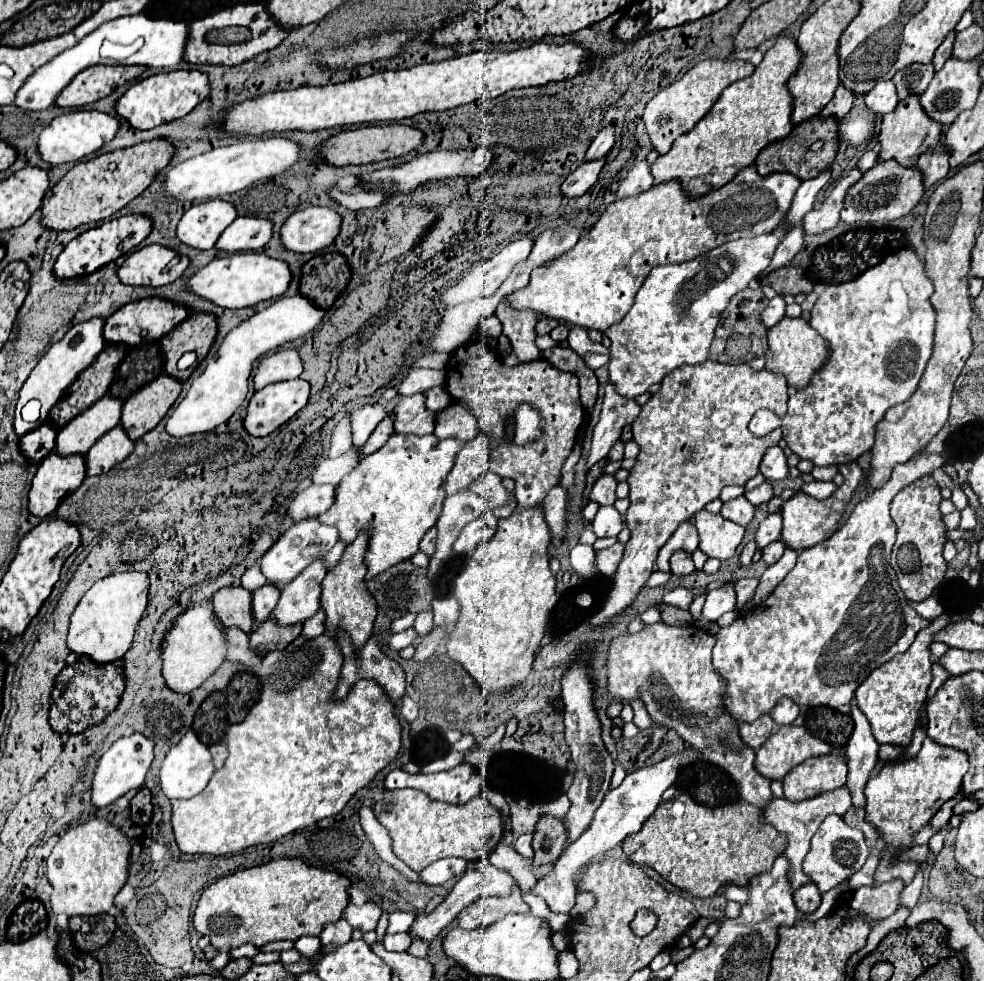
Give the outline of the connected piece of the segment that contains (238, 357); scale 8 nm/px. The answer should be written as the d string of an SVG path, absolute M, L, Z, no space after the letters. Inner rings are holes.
M281 297L267 309L255 313L245 319L241 325L231 329L217 349L215 357L207 361L205 371L191 383L191 389L183 397L183 401L175 407L171 417L165 423L165 431L173 437L185 437L195 433L213 431L217 425L225 423L245 401L247 397L247 381L253 367L253 361L265 355L271 349L281 347L287 341L295 341L307 333L311 333L323 317L323 309L309 303L309 299Z

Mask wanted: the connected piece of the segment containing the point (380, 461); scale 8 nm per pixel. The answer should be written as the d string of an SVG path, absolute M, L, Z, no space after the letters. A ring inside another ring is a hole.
M391 435L381 449L367 455L349 477L339 481L337 501L317 519L323 525L335 527L339 541L345 545L355 541L359 529L371 529L365 553L365 581L419 551L419 541L441 515L445 499L443 483L461 447L463 441L459 439L439 441L435 435Z

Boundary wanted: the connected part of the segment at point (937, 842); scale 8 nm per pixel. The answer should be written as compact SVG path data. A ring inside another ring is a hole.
M947 823L931 841L929 841L929 847L931 847L931 857L935 857L939 851L941 851L941 847L943 847L943 841L945 841L945 835L951 831L951 825Z

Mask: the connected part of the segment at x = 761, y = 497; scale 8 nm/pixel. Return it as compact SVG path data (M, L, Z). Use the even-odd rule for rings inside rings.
M765 481L763 485L759 485L759 487L751 489L751 491L745 491L745 497L749 499L749 503L759 507L761 503L767 503L773 497L773 487L771 487L769 481Z

